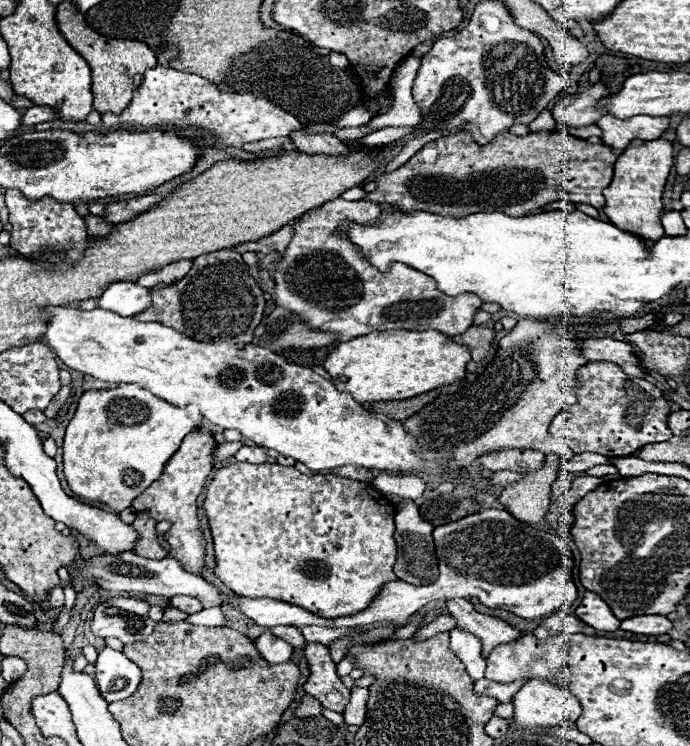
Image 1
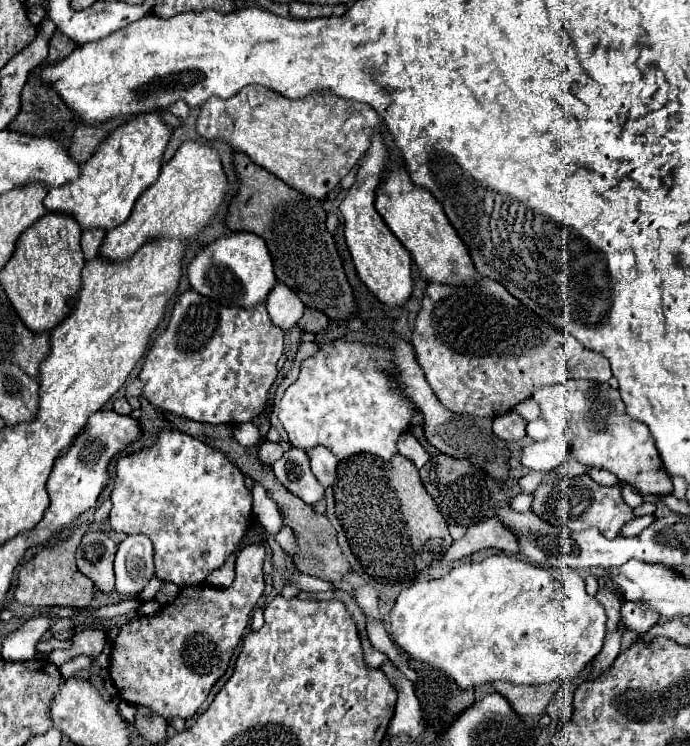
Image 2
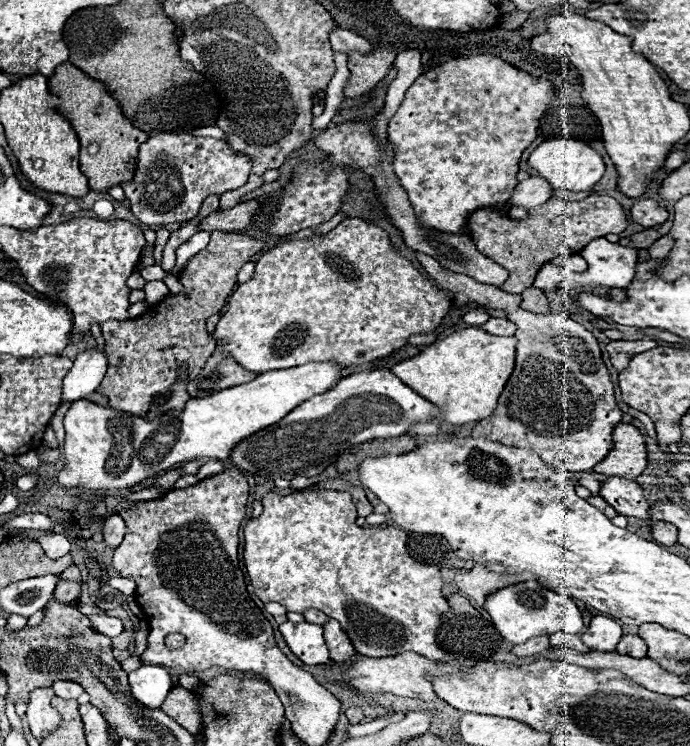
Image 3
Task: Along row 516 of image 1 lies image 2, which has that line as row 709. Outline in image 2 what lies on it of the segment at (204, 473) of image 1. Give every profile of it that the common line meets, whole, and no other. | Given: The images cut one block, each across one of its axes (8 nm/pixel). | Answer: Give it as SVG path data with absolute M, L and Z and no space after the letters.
M244 546L236 560L236 578L228 588L214 588L210 584L194 584L180 590L174 602L162 606L154 616L140 616L122 626L110 654L110 678L118 690L118 696L128 704L142 704L152 708L162 718L178 716L182 720L192 718L204 704L210 688L226 672L230 658L244 634L250 612L264 592L264 546Z

